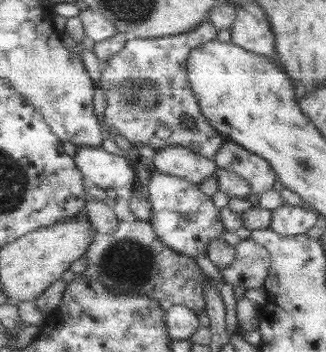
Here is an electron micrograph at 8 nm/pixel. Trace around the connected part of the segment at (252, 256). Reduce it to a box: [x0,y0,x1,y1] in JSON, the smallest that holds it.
[221,240,272,288]

